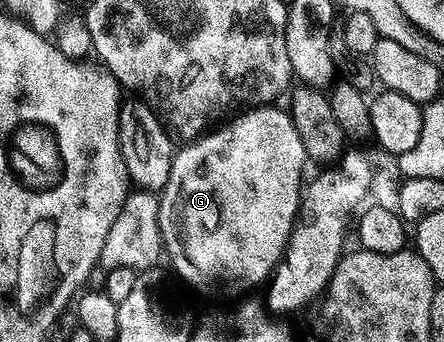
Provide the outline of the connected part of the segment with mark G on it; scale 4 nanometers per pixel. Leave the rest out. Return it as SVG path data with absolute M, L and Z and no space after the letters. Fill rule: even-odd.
M270 104L246 109L234 117L238 117L234 122L226 121L182 145L185 147L182 150L180 147L173 155L171 176L165 189L160 191L161 206L157 203L156 193L130 193L119 216L115 216L115 224L111 224L111 232L107 232L107 240L103 240L100 265L106 271L115 268L131 268L136 272L154 269L160 263L157 261L161 258L162 238L177 269L176 277L201 290L214 286L217 290L237 294L261 281L264 283L281 261L298 221L303 206L301 169L307 166L303 140L299 140L299 132L295 132L292 113L285 111L284 114L277 108Z

